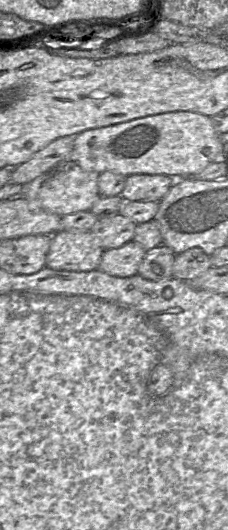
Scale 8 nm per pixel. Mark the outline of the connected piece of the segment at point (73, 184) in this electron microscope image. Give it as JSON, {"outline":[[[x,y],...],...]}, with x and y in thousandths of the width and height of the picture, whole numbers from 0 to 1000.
{"outline":[[[346,311],[254,313],[145,342],[96,349],[92,368],[184,394],[263,409],[346,398],[395,398],[443,372],[430,355],[434,328],[373,323]]]}

